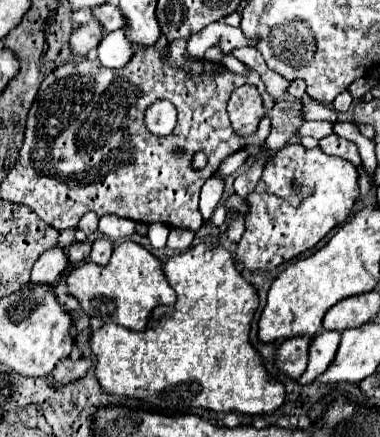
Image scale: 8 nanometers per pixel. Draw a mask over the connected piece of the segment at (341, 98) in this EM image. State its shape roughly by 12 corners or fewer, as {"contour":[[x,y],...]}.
{"contour":[[343,92],[335,98],[333,110],[347,112],[353,104],[351,92]]}

